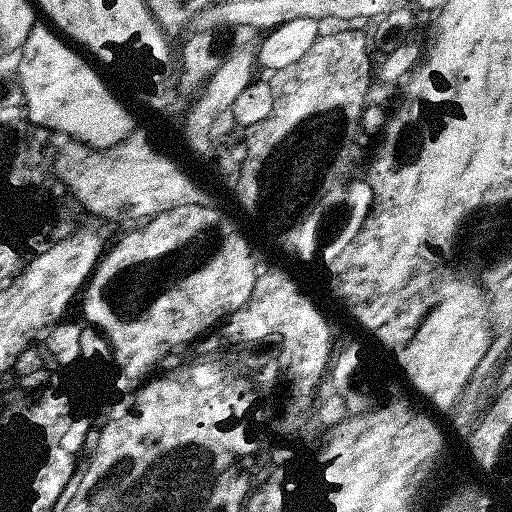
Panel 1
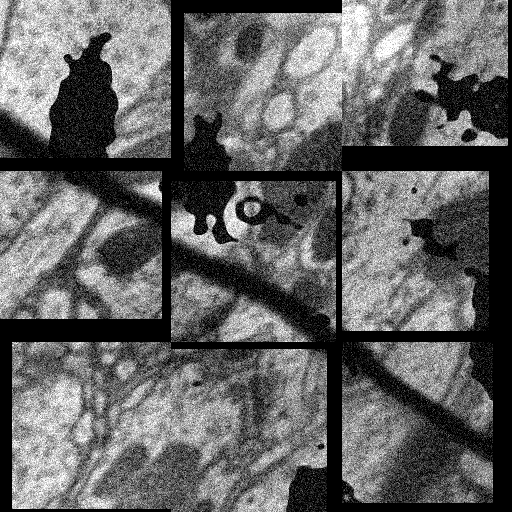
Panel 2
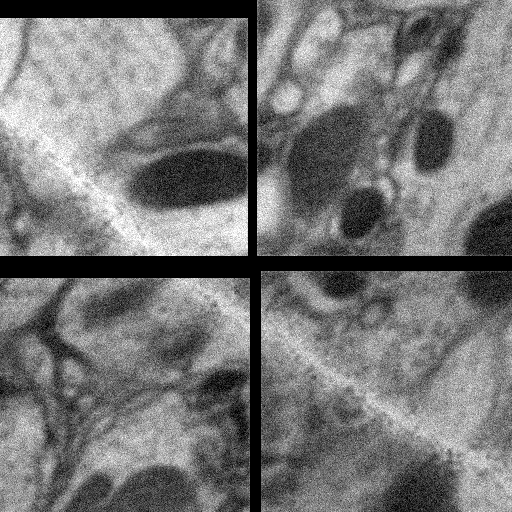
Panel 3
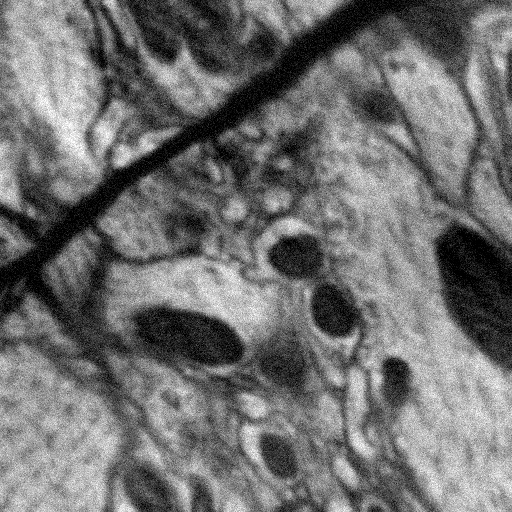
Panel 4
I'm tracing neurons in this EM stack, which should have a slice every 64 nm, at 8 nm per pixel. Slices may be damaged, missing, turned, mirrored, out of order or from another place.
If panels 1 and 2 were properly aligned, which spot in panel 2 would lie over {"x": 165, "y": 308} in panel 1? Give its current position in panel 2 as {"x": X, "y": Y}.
{"x": 154, "y": 275}

